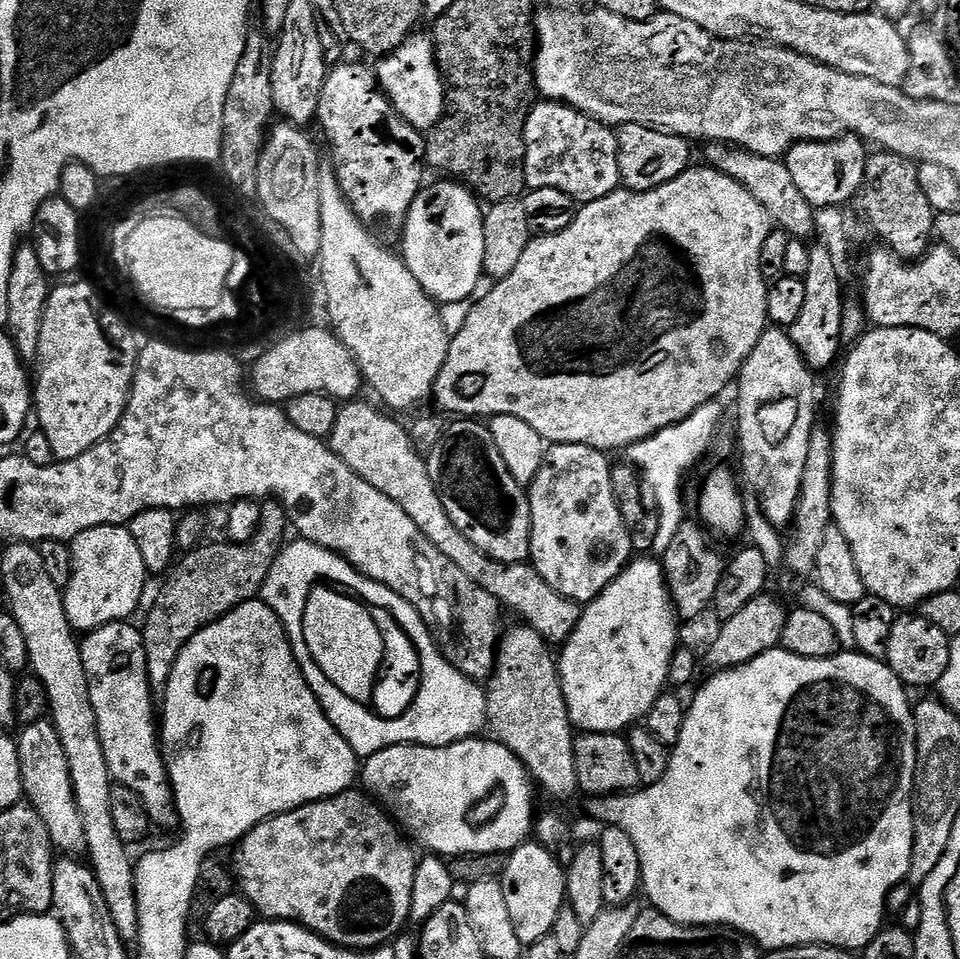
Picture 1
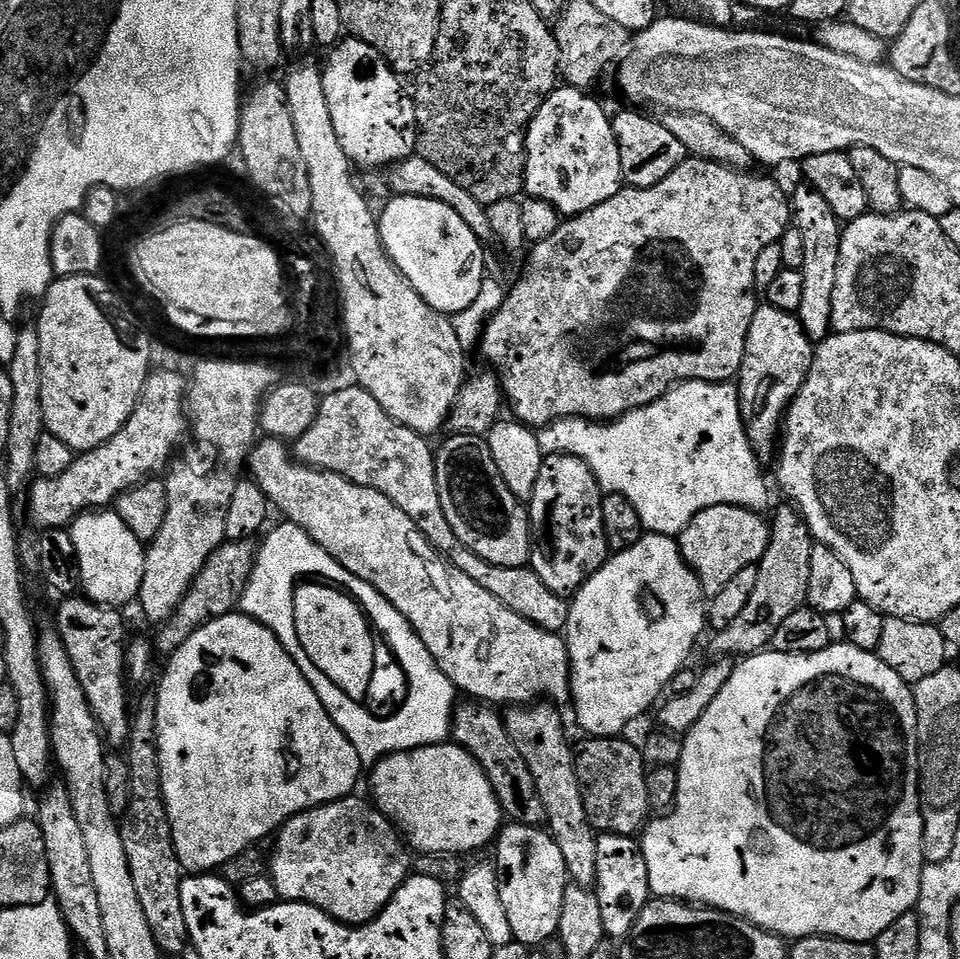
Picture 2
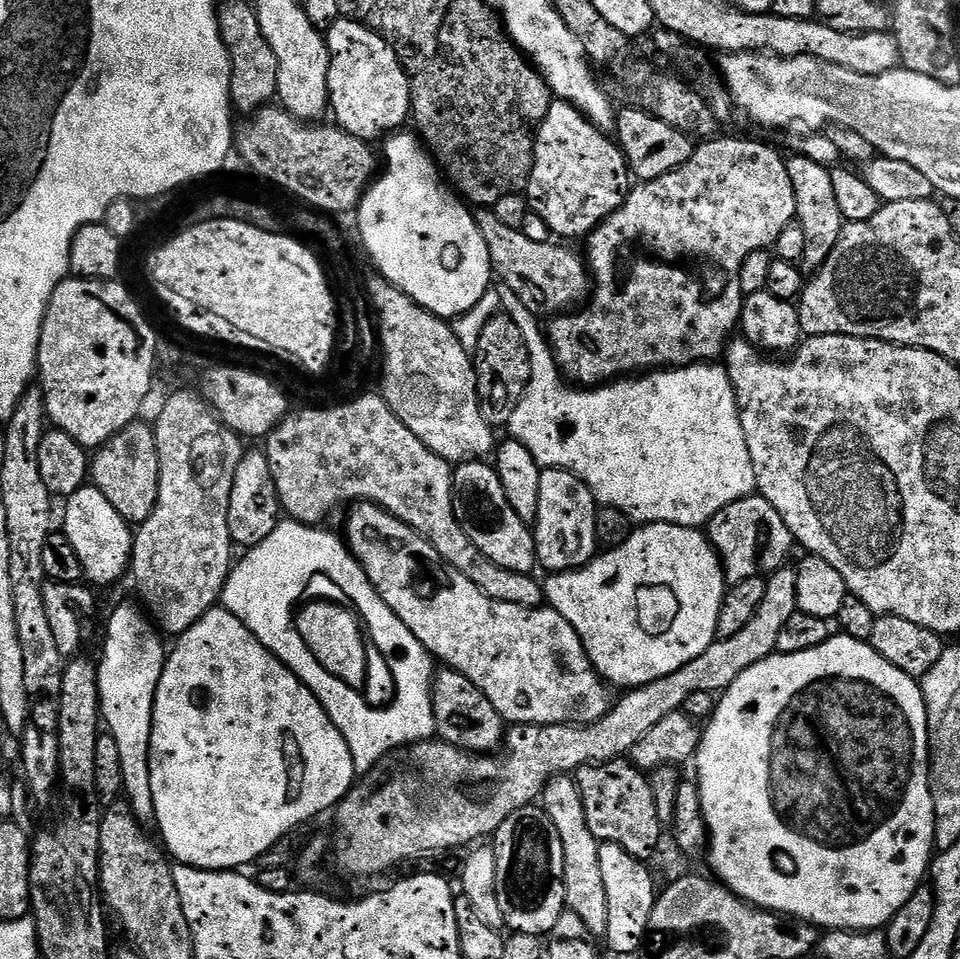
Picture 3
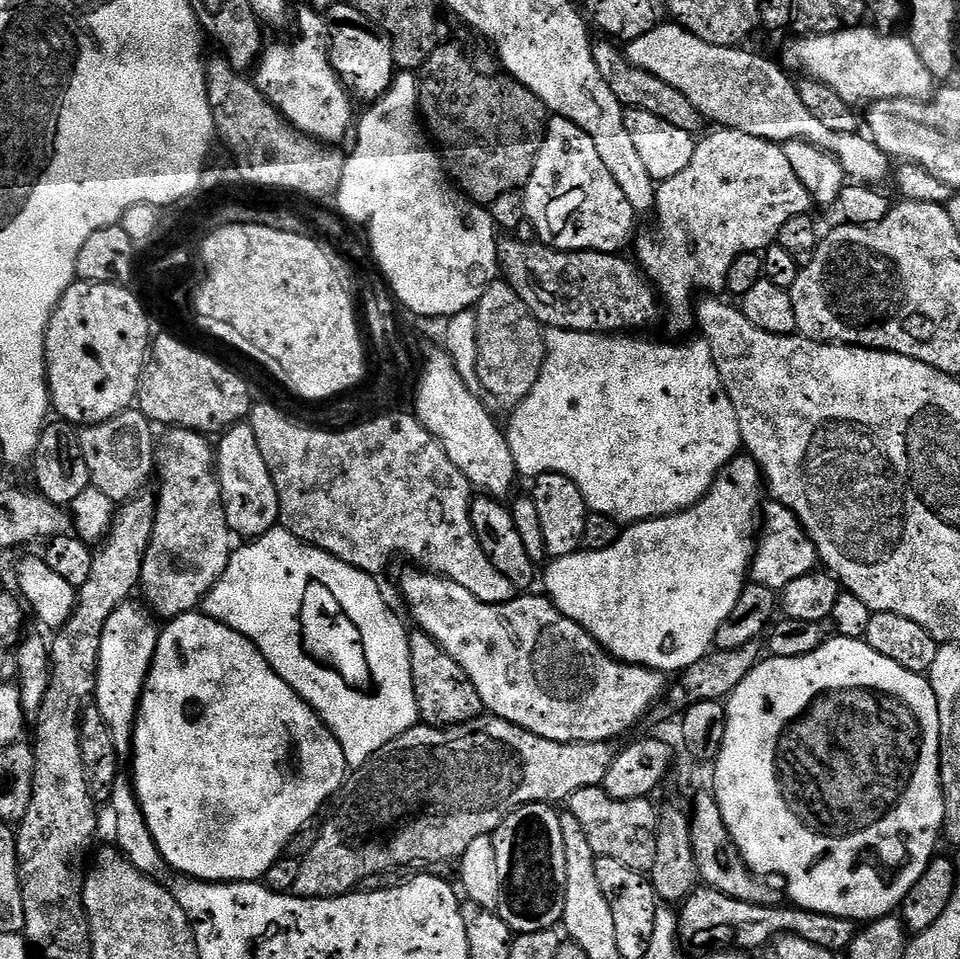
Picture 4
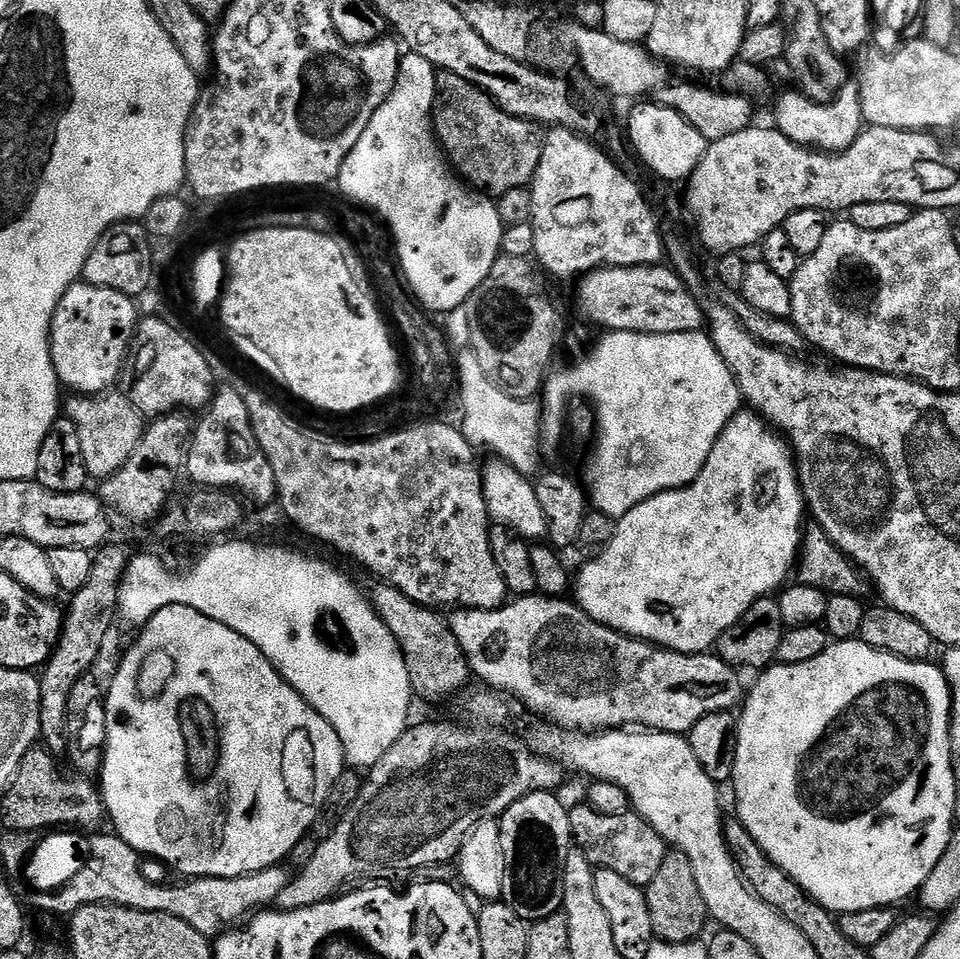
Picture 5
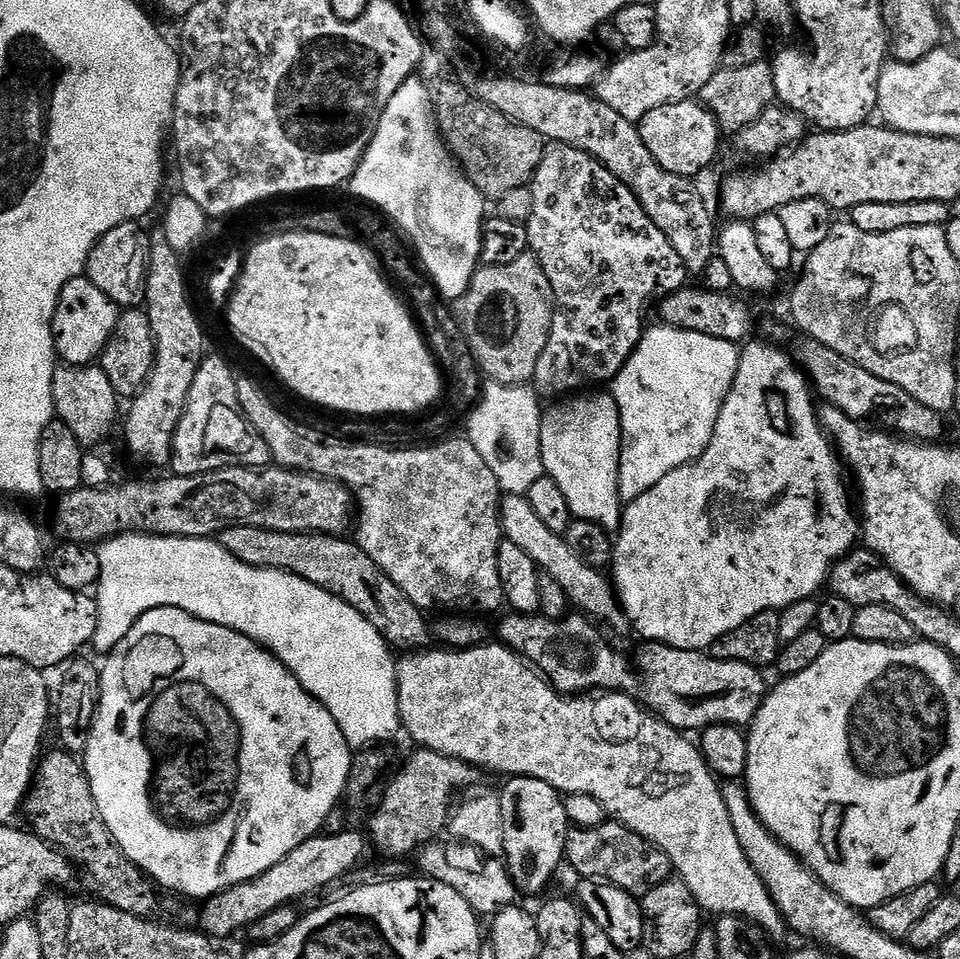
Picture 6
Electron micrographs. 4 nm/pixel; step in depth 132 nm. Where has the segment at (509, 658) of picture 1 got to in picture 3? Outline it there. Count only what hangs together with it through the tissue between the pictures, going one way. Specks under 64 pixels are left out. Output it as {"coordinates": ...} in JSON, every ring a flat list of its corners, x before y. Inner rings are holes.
{"coordinates":[[571,775,555,776,544,788,542,797,544,812,554,822,558,838,562,838,562,858,564,859,564,885,567,911,578,914,586,922,586,930,594,938,603,938,606,934,606,886,602,883,602,870,598,866,598,850,601,843,590,834,586,822,586,810,582,806,582,794]]}

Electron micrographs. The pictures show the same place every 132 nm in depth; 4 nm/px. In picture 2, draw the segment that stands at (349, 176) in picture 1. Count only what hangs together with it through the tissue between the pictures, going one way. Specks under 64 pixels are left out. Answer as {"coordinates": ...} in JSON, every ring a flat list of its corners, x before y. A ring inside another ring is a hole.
{"coordinates":[[345,38,327,53,328,61,322,64,326,102,330,102,330,118,334,118,334,131,346,158,357,169,377,168,383,170,399,160,406,160,416,155,416,105,411,95,404,96,400,85,401,77,389,66,387,60,374,46,355,38]]}

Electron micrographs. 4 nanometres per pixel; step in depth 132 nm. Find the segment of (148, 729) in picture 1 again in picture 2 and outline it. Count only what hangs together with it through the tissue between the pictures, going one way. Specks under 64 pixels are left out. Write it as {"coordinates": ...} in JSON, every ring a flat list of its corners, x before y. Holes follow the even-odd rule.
{"coordinates":[[72,594,60,604,60,609,56,612,56,621,54,621,55,627,58,629,62,642,66,646,66,654,70,654,70,662,74,666,74,674,78,674,78,682,82,682,82,690,86,694,86,698,90,702,90,710,96,716,97,722,100,724,100,731,106,737,107,743,112,744,113,749,120,750,128,743,128,736,132,733,132,720,130,715,128,716,128,692,124,689,124,680,126,684,126,639,124,640,124,620,119,616,121,614,115,607,104,607,100,604,94,604,91,600,85,599,83,595]]}

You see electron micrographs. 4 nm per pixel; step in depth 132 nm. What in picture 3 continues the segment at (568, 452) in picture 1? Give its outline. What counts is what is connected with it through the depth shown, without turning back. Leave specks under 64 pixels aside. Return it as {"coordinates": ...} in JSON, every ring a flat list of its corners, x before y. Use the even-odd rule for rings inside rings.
{"coordinates":[[546,468,540,473,540,493,538,494,538,518,534,525,534,535,536,537,536,563,541,569,545,568,545,573,555,574,557,572,574,572,577,568,584,567,585,564,592,563,594,557,598,552,598,545,596,542,596,509,598,505,594,494,589,490,583,482,578,479,573,472,567,472,561,468]]}

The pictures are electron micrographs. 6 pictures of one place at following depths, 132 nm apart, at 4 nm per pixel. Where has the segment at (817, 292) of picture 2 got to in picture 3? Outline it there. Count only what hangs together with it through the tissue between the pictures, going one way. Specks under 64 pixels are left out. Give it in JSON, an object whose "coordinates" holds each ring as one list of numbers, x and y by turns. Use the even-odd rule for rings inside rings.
{"coordinates":[[799,154,793,156,793,160,787,161,787,166,790,186,794,186,795,223,802,226,802,235,806,237,806,254,802,268,805,273,814,274,826,262,826,258,830,258,834,246,838,246,838,238,846,221,842,210,838,210,831,171,825,165,805,156]]}

